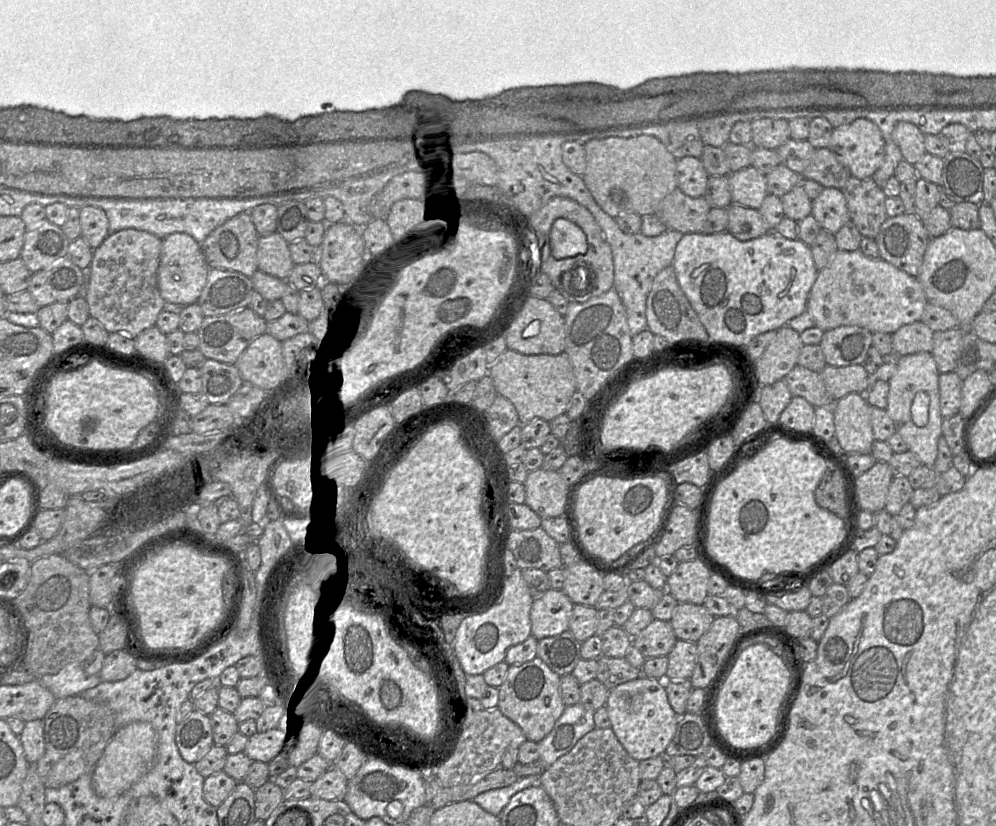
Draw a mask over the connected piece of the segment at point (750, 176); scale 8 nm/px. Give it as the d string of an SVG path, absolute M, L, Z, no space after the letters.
M750 166L728 175L732 204L758 210L768 195L765 175Z

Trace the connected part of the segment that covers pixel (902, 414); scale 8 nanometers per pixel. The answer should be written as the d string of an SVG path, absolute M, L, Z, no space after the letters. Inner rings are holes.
M930 352L896 357L897 370L889 382L885 408L894 422L896 432L926 466L933 466L938 455L938 440L942 436L943 416L940 409L939 376L936 361Z

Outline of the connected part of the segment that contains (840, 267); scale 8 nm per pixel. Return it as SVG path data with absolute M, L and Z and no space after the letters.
M858 249L837 251L828 265L819 270L817 280L810 292L807 312L814 318L815 327L829 331L840 326L860 326L871 332L893 334L900 327L920 321L928 300L917 277L900 270L881 257L871 258Z

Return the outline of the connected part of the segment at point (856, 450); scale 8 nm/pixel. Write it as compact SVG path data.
M849 393L832 405L835 436L846 454L870 454L875 441L872 406L865 394Z

